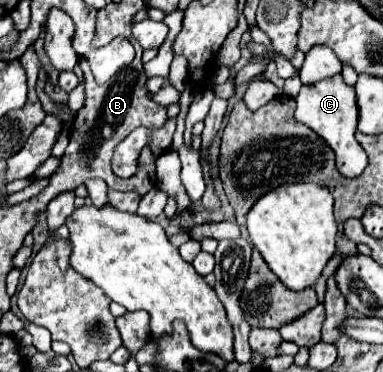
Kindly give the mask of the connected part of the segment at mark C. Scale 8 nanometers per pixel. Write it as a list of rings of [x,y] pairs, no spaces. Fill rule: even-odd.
[[[333,75],[329,79],[317,81],[313,85],[303,85],[299,95],[295,97],[295,103],[297,103],[295,117],[303,125],[313,129],[319,137],[323,137],[327,141],[327,145],[335,151],[337,169],[345,177],[357,177],[367,165],[367,155],[365,155],[363,147],[357,143],[357,139],[355,139],[357,113],[359,113],[357,101],[355,101],[355,87],[347,85],[343,81],[343,75]]]

